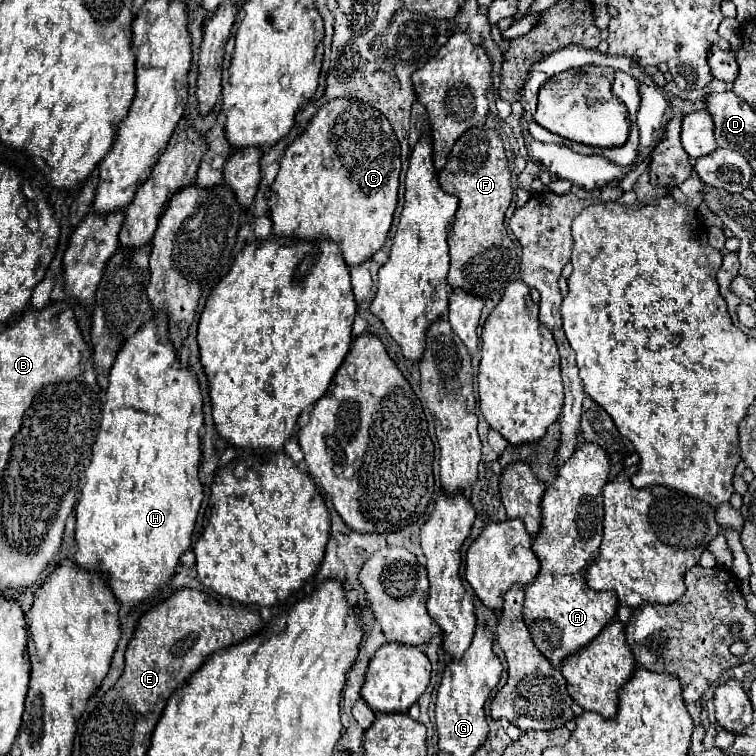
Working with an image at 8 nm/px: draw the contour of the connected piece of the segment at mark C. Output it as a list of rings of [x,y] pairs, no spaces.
[[[331,100],[313,116],[307,130],[285,150],[281,158],[281,168],[269,194],[273,234],[309,242],[331,240],[341,248],[349,268],[359,266],[373,258],[387,240],[397,204],[399,172],[399,142],[387,118],[363,100]]]

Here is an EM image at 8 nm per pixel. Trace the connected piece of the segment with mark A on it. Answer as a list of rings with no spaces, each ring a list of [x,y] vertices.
[[[579,444],[577,452],[559,466],[553,484],[541,500],[543,526],[533,542],[541,562],[537,580],[525,588],[523,620],[533,644],[543,656],[561,668],[563,660],[587,646],[617,614],[617,594],[595,592],[587,586],[585,572],[599,556],[603,538],[603,486],[609,482],[609,458],[597,444]]]

